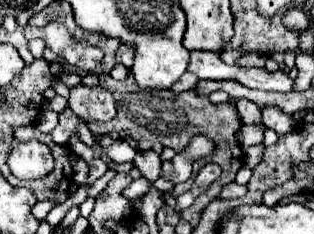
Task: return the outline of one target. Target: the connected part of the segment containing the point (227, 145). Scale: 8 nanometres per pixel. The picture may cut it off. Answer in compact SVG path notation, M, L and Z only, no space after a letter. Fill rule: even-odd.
M100 74L100 86L106 88L116 100L116 116L108 122L90 124L92 134L110 134L112 130L120 134L136 152L146 152L160 142L164 146L174 148L176 152L182 150L194 134L204 134L216 142L216 152L202 162L214 162L222 168L220 178L234 178L236 172L242 168L242 148L238 144L238 130L242 128L242 118L234 104L222 102L212 104L206 96L198 96L194 90L174 94L172 90L140 90L132 76L124 80L114 80L110 74Z

